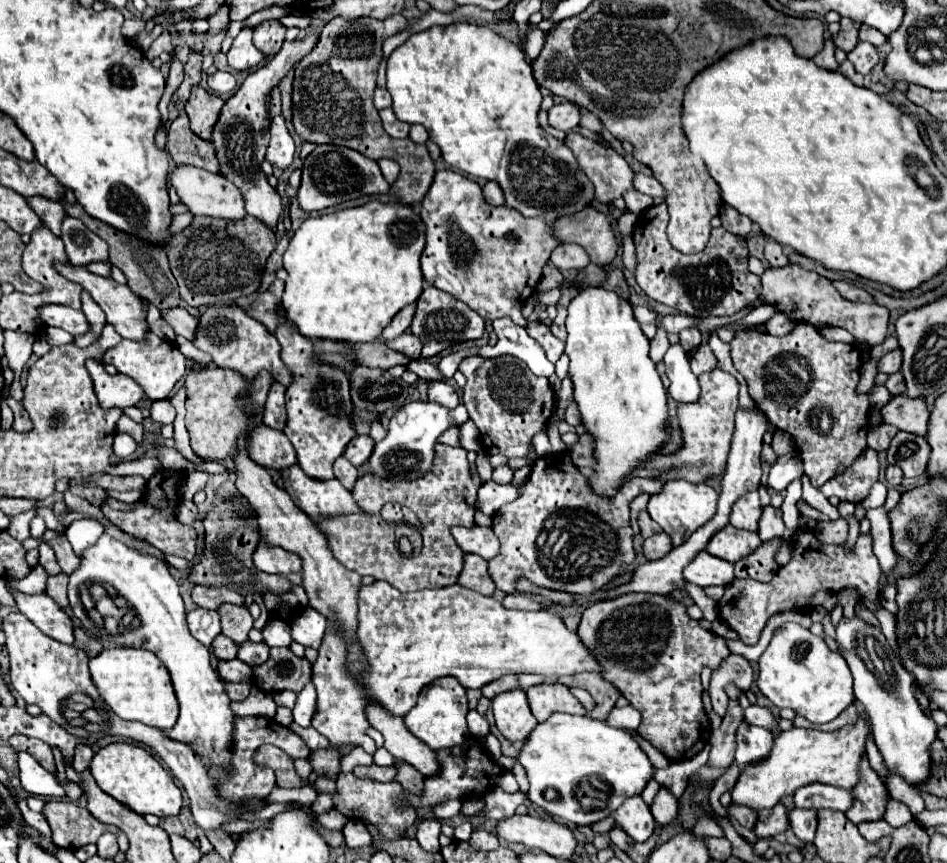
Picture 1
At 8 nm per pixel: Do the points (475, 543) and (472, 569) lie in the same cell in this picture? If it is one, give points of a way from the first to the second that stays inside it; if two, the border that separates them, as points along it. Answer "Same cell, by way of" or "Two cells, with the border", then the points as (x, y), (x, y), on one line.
Two cells, with the border (464, 553), (477, 554), (477, 556), (480, 556), (482, 559), (488, 561)

